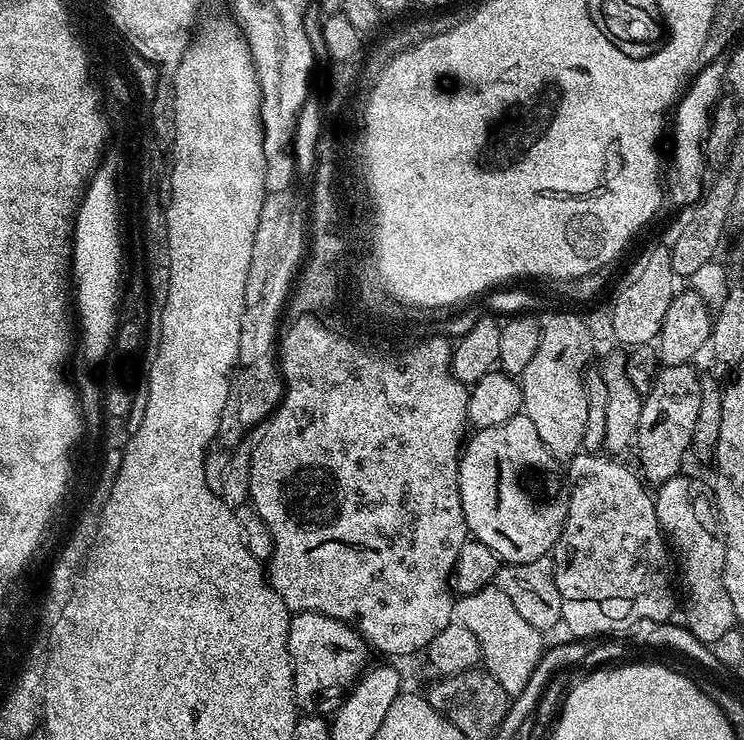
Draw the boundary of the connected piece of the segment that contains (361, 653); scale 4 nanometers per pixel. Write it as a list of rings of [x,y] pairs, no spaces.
[[[297,612],[288,622],[288,653],[292,663],[292,689],[296,691],[296,703],[304,714],[335,713],[341,700],[352,690],[353,684],[369,667],[370,649],[360,633],[351,624],[330,618],[321,612]]]

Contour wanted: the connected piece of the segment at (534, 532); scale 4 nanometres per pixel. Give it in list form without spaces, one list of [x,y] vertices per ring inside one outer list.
[[[523,414],[502,426],[479,429],[475,435],[463,445],[460,458],[462,514],[469,533],[490,546],[504,564],[525,564],[549,555],[568,513],[561,465],[538,438],[534,422]]]

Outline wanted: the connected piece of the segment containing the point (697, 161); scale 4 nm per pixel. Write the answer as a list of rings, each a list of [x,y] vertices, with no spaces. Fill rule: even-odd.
[[[723,59],[715,60],[704,67],[701,73],[697,74],[684,95],[679,99],[674,110],[676,120],[674,122],[674,172],[676,182],[666,186],[666,194],[671,202],[682,208],[690,208],[703,196],[706,186],[706,176],[704,180],[704,168],[707,169],[707,161],[704,155],[704,140],[708,134],[711,124],[711,113],[715,108],[721,94],[723,93],[727,79],[727,63]]]

